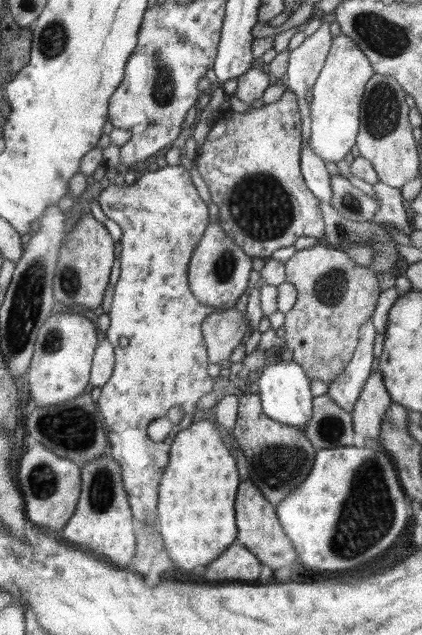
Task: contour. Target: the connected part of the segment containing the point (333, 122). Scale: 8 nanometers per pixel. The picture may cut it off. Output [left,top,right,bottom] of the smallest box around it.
[309,34,374,163]

